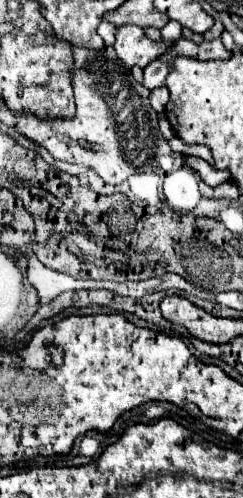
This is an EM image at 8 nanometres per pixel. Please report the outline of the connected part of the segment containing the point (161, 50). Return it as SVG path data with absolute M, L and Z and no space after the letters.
M119 26L115 32L115 52L119 56L119 60L127 66L139 66L145 68L149 62L161 58L165 52L169 52L173 48L175 42L167 42L167 40L159 40L153 42L151 38L145 36L145 32L139 26Z

